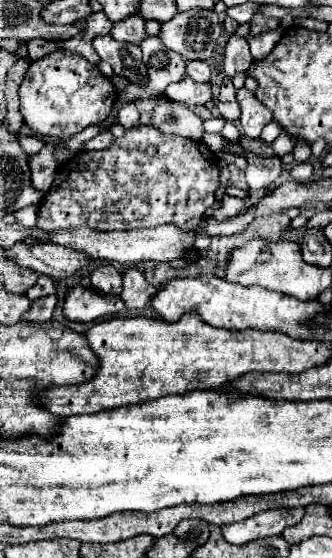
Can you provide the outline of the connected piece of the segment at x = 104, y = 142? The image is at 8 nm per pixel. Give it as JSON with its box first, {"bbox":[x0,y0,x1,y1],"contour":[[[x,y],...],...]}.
{"bbox":[86,132,114,150],"contour":[[[106,132],[106,134],[98,134],[96,138],[92,138],[90,142],[86,142],[86,150],[106,150],[106,148],[110,148],[112,146],[112,142],[114,142],[114,136],[110,134],[110,132]]]}

